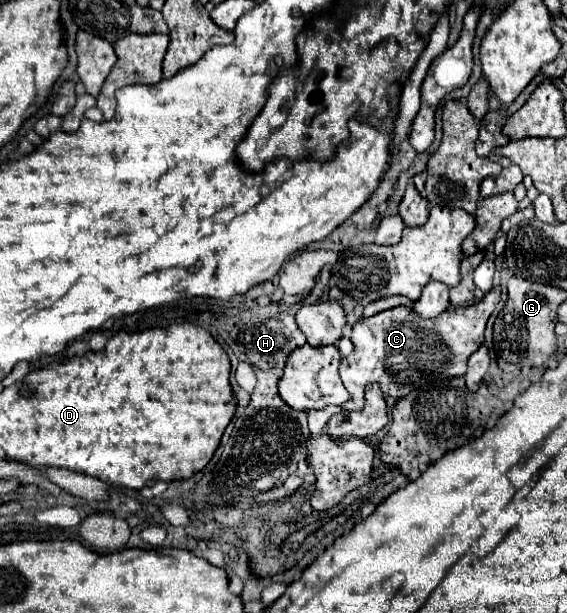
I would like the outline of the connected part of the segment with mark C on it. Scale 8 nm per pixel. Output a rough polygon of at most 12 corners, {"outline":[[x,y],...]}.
{"outline":[[500,287],[422,319],[394,307],[352,325],[348,411],[378,383],[406,397],[464,375]]}

